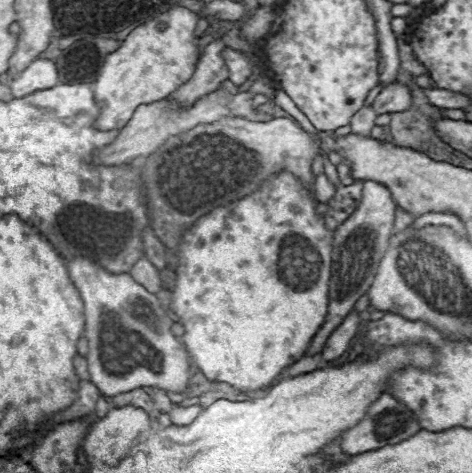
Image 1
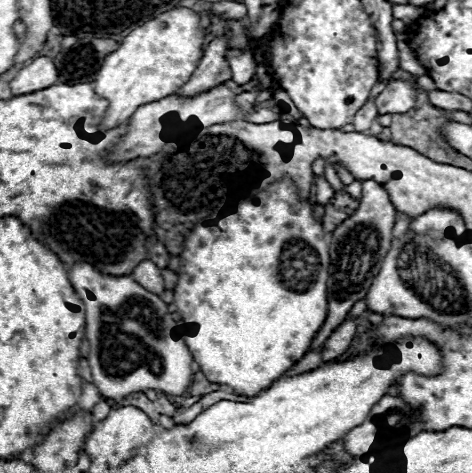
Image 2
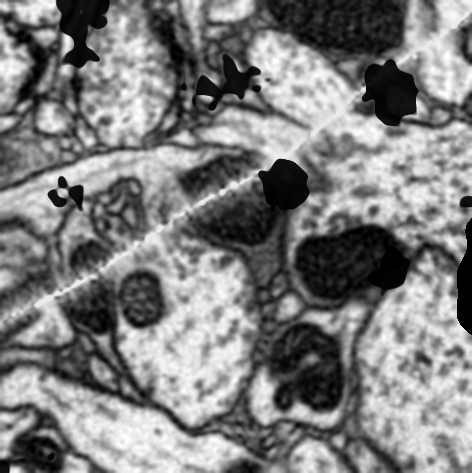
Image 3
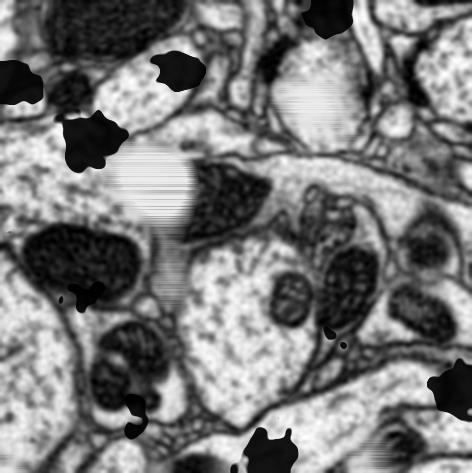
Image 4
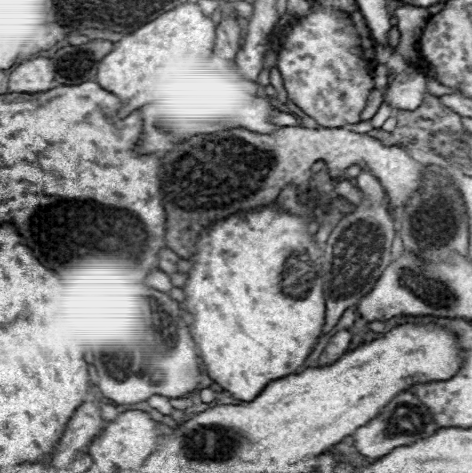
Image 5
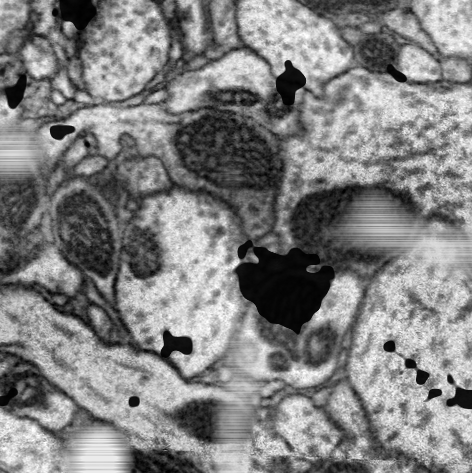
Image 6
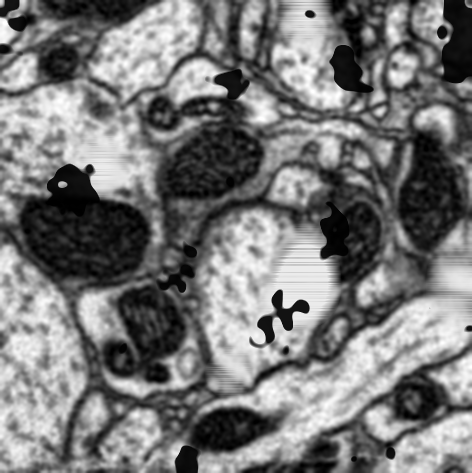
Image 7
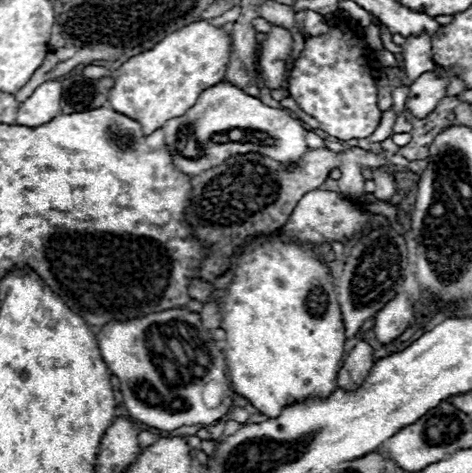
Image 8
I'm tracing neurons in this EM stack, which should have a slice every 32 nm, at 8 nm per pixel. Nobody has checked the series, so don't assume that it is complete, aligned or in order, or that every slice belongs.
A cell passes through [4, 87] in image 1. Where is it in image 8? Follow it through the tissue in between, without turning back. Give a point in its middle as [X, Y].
[3, 109]

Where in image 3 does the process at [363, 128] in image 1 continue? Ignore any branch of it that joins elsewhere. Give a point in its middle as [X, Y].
[86, 137]

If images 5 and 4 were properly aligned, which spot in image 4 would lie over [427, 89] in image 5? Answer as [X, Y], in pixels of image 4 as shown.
[420, 117]

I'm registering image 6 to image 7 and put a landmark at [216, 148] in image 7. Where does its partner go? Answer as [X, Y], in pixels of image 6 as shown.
[222, 137]

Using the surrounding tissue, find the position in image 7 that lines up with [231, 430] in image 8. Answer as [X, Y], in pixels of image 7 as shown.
[207, 401]

